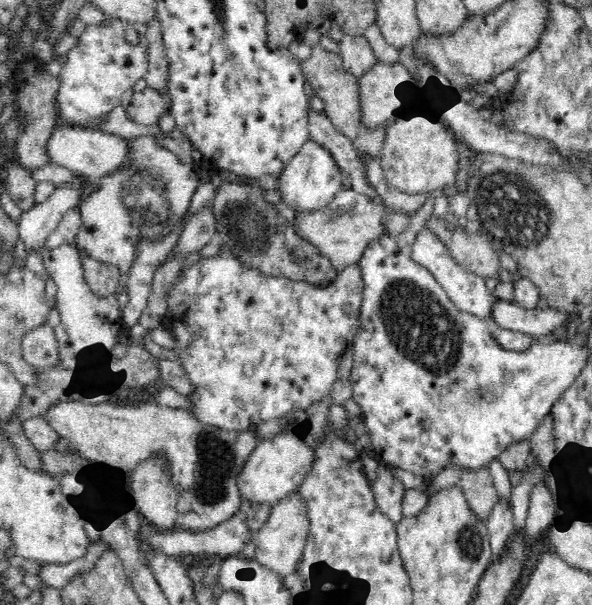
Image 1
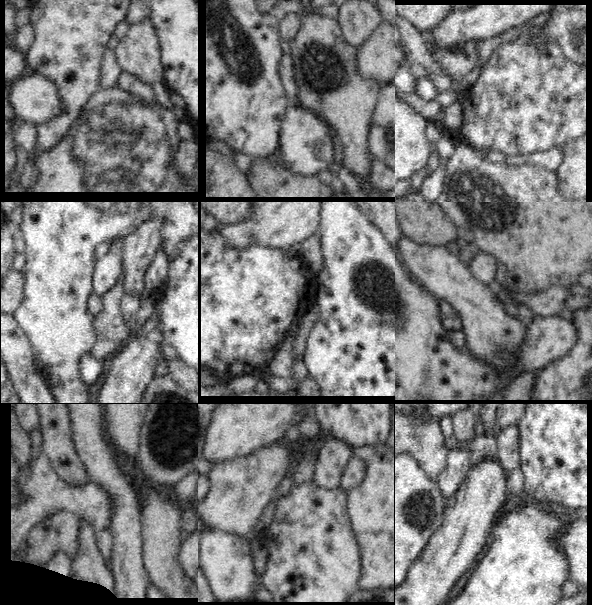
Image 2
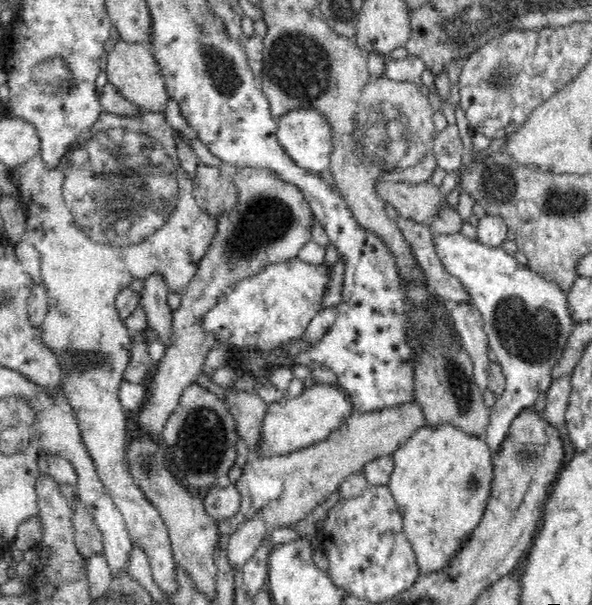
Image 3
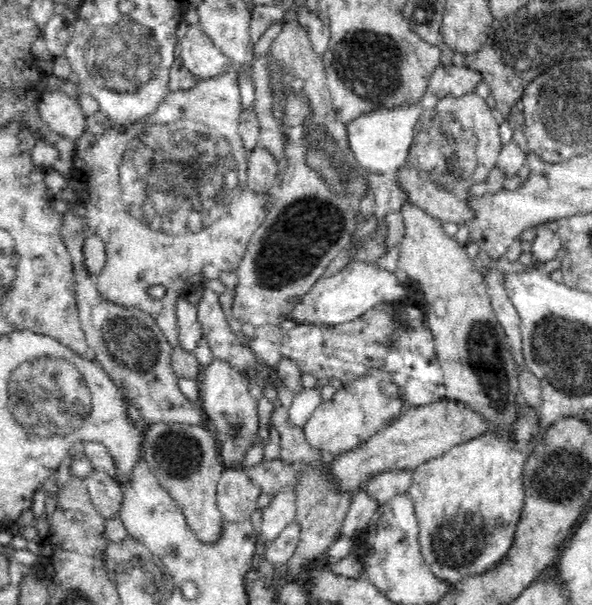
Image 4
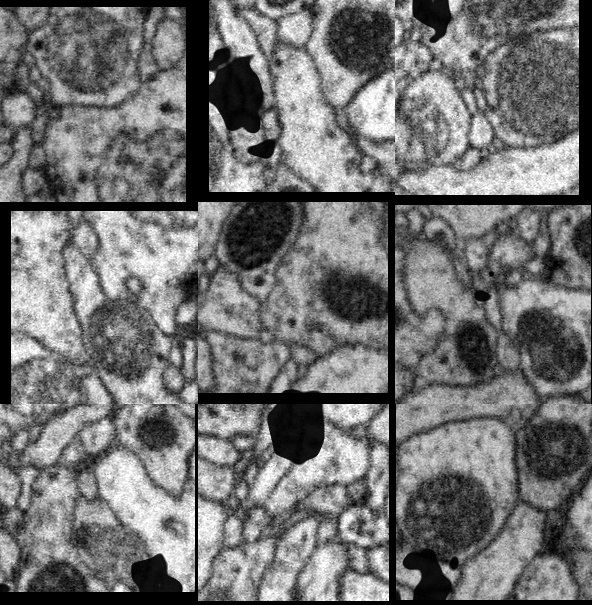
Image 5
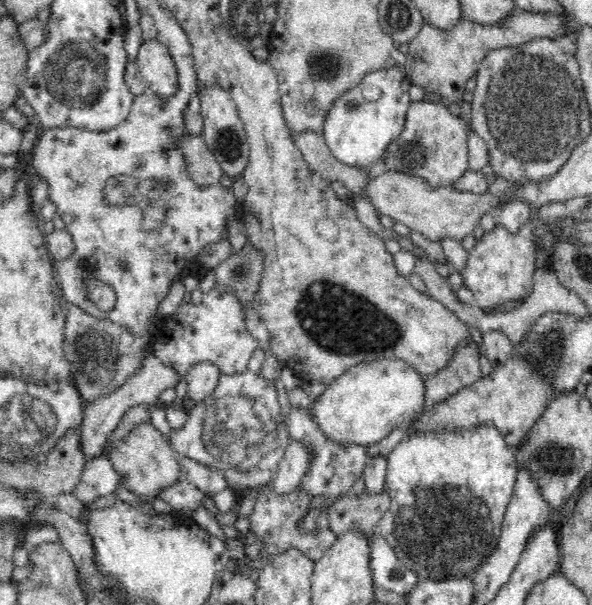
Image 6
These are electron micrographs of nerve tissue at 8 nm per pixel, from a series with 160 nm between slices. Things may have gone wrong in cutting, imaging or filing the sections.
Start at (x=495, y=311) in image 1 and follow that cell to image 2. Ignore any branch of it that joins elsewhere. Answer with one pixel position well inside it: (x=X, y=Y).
(x=551, y=302)

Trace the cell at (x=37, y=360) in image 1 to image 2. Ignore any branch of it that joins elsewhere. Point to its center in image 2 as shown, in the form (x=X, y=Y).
(x=7, y=295)

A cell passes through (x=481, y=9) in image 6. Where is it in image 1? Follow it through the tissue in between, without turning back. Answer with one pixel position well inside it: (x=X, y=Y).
(x=440, y=8)

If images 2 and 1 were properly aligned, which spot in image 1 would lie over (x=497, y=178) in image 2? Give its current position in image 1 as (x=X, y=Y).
(x=533, y=185)

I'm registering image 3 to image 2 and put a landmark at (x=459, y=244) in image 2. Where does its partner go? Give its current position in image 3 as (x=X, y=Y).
(x=471, y=229)

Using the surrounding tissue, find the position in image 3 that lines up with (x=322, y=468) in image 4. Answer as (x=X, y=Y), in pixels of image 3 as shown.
(x=292, y=464)

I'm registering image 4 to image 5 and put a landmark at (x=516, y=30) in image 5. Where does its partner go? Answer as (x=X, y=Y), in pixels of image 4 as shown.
(x=549, y=47)

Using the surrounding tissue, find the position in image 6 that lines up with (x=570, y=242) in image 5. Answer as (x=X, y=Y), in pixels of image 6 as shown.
(x=556, y=254)

